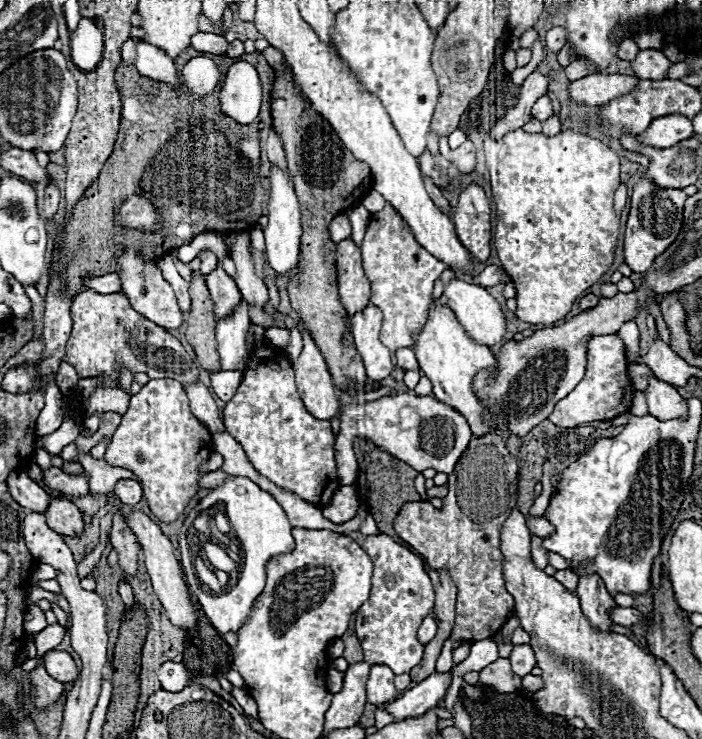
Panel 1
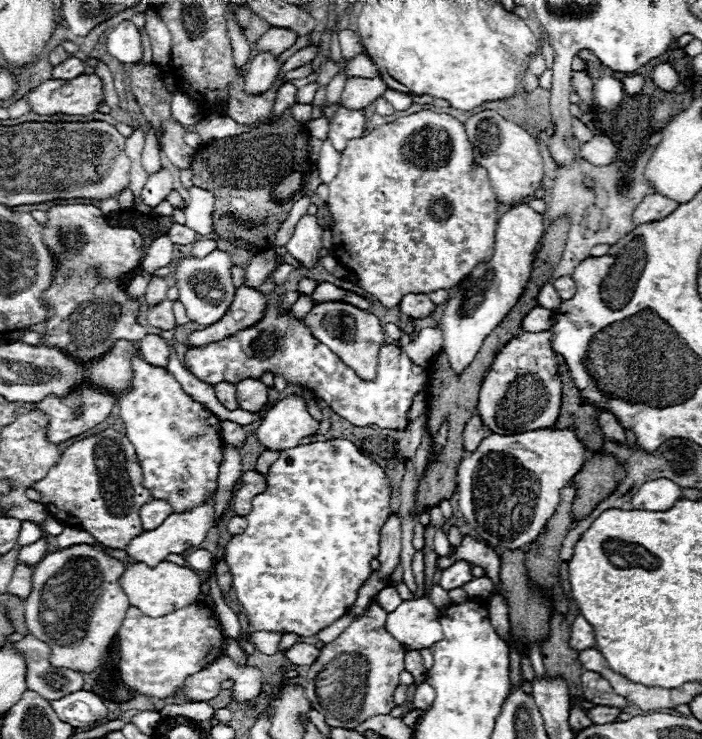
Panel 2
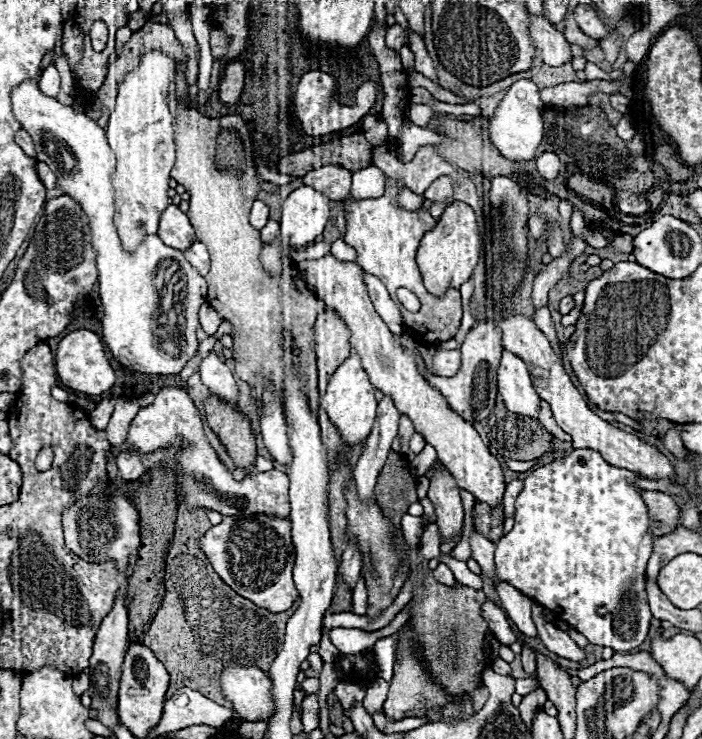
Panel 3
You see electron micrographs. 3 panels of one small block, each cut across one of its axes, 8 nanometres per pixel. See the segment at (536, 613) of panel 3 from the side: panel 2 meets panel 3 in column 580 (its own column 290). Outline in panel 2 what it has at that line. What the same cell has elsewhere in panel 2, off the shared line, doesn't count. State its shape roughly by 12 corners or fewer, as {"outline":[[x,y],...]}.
{"outline":[[294,644],[286,658],[298,666],[312,666],[320,650],[310,644]]}

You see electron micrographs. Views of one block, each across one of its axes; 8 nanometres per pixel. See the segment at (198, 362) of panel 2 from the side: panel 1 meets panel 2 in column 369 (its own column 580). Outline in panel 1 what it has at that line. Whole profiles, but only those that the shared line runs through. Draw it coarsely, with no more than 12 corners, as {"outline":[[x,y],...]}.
{"outline":[[618,334],[588,342],[582,382],[550,420],[578,428],[628,412],[634,388]]}

